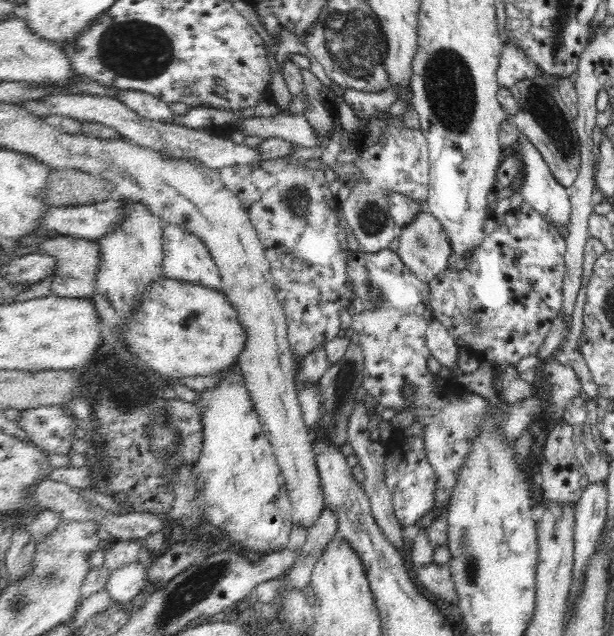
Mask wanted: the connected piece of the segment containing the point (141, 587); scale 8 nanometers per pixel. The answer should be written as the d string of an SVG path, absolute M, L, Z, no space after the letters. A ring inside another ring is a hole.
M136 559L112 570L105 586L110 598L128 604L136 600L136 596L147 589L146 568L147 563Z

